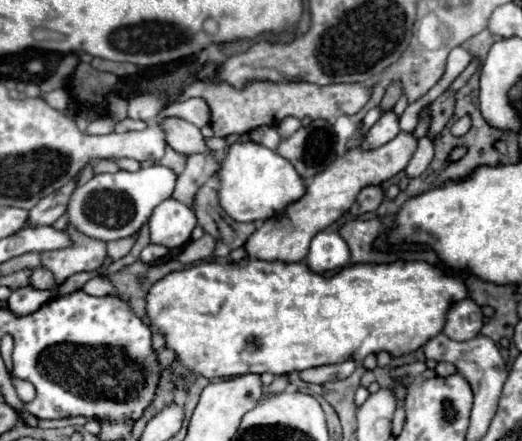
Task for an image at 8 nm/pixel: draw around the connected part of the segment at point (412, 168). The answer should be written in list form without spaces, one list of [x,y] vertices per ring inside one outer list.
[[[428,136],[420,138],[420,140],[418,140],[418,148],[416,148],[416,152],[414,152],[410,164],[406,166],[406,174],[408,174],[410,178],[420,176],[420,174],[428,168],[432,156],[434,156],[434,144],[432,144],[432,140],[430,140]]]

